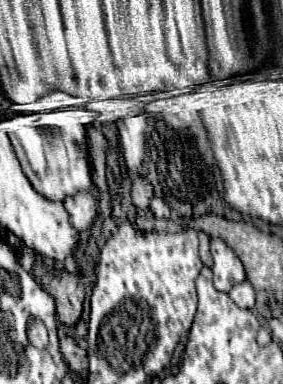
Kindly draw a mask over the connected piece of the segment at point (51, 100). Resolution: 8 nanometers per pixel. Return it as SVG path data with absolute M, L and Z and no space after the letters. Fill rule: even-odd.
M52 91L44 97L40 97L38 101L44 103L42 111L56 111L56 109L66 109L66 107L84 107L90 99L88 97L72 97L62 91Z

